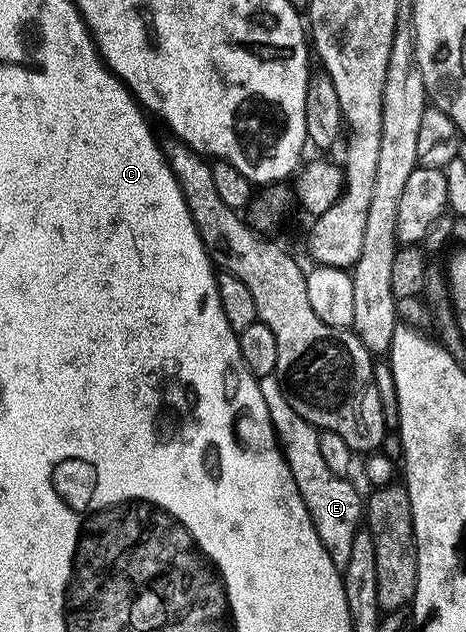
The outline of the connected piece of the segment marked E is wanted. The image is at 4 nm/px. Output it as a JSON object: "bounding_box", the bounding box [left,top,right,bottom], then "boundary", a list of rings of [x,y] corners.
{"bounding_box":[259,374,363,569],"boundary":[[[276,374],[263,376],[259,382],[273,431],[277,434],[277,443],[291,469],[291,477],[295,477],[299,497],[303,497],[303,505],[315,525],[315,533],[319,533],[319,541],[323,541],[323,549],[327,549],[333,564],[342,569],[351,557],[352,542],[363,523],[363,495],[357,492],[352,478],[331,473],[319,449],[318,428],[291,409],[291,401],[287,401],[285,389]]]}

